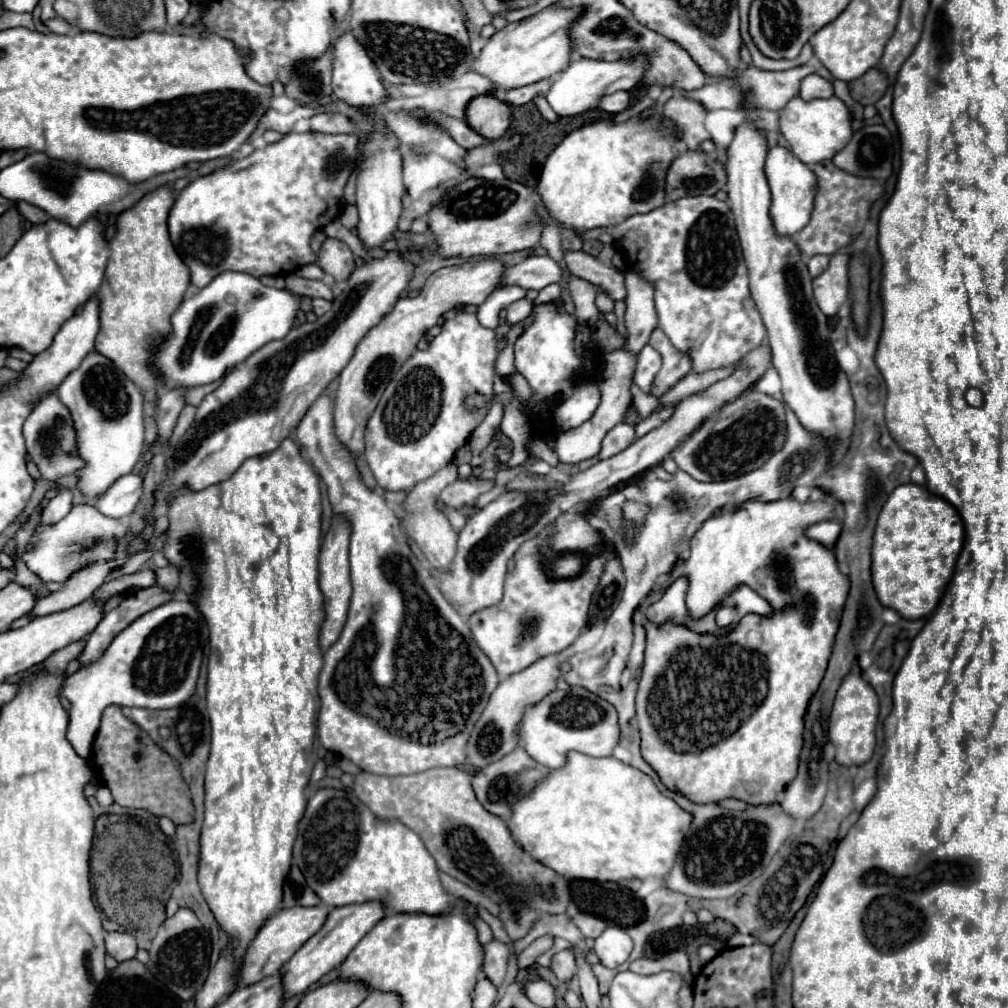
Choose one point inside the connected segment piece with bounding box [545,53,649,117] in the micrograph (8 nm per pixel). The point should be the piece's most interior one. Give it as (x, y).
(577, 89)

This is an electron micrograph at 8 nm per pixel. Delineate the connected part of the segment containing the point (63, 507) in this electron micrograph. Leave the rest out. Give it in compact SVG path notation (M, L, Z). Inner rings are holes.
M63 489L43 509L41 521L43 521L43 525L55 525L55 521L61 521L69 511L71 511L71 491L69 489Z

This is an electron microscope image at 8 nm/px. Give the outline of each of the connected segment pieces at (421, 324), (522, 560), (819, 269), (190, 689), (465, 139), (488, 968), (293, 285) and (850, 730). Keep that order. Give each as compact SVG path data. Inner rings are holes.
M493 257L467 261L453 267L443 267L427 279L423 291L415 299L409 299L409 297L399 299L395 309L365 335L353 359L339 375L339 387L335 395L335 413L333 413L335 437L351 453L353 459L363 455L365 425L371 413L375 411L375 405L379 403L379 397L383 395L391 377L399 371L405 359L415 353L417 341L425 335L427 329L437 325L437 321L441 319L445 311L457 309L461 305L463 307L481 305L499 287L499 281L503 281L503 269L505 265Z
M567 511L559 521L555 521L555 525L547 525L539 537L527 541L527 545L515 553L513 561L515 567L507 573L503 601L477 611L467 621L475 643L495 665L499 677L509 677L527 669L541 657L565 651L577 639L581 629L587 625L591 595L607 559L603 535L583 513ZM551 553L579 553L579 557L587 557L587 569L583 569L579 577L551 581L551 577L543 573L543 557L551 557Z
M815 255L815 257L811 257L809 263L807 263L811 277L817 277L819 273L823 273L829 267L829 259L831 259L829 255Z
M171 599L123 629L97 661L69 675L61 695L71 701L71 745L77 755L85 759L91 755L99 719L107 705L115 703L147 709L171 709L183 705L183 701L195 693L203 647L207 643L205 629L205 617L191 605L191 601Z
M433 115L433 119L439 121L463 149L473 149L473 147L477 147L477 145L487 143L487 141L485 141L479 133L475 133L463 119L451 119L451 117L443 117L443 115Z
M493 939L489 945L485 945L483 971L485 971L485 975L491 979L491 983L495 987L499 987L503 983L503 979L505 979L507 959L509 959L509 951L507 951L507 947L503 943Z
M289 275L289 277L285 279L285 283L287 283L287 289L291 289L291 291L297 293L297 295L321 297L321 299L327 299L327 301L333 299L331 289L329 289L325 283L321 283L321 281L303 279L303 277L299 277L299 275Z
M851 673L845 677L841 683L833 711L829 717L829 741L837 749L835 761L839 765L851 767L851 765L863 765L871 759L873 749L875 749L875 725L877 725L877 715L879 715L879 699L877 693L871 689L867 681L861 679L859 673Z

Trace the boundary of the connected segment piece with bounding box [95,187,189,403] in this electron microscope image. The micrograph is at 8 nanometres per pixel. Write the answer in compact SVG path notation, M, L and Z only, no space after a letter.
M161 187L119 215L117 233L111 239L105 281L97 295L101 301L101 331L95 341L95 351L111 359L135 381L149 403L157 401L163 387L157 373L149 367L153 349L171 333L171 315L183 301L189 285L189 269L173 249L167 231L167 215L173 201L173 191Z

